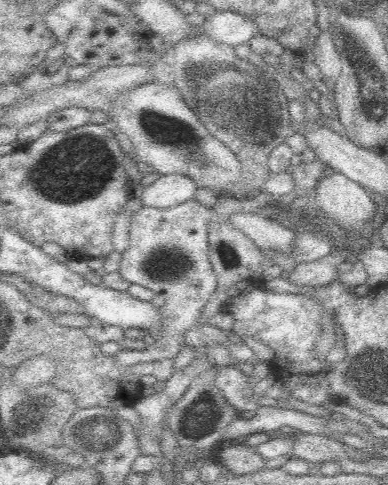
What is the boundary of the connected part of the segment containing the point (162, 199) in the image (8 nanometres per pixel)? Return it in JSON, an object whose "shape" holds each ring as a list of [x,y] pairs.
{"shape":[[[177,172],[159,177],[149,186],[136,186],[142,206],[169,209],[195,198],[197,185],[193,179]]]}

